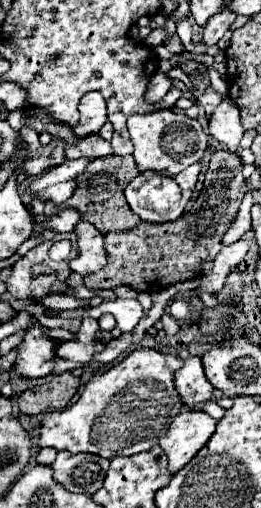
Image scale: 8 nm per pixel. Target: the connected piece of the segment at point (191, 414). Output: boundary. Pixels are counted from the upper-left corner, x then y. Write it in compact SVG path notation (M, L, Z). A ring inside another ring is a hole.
M196 410L182 412L172 420L166 436L160 440L160 446L168 456L170 474L176 474L196 456L196 452L214 434L214 428L216 420L210 418L206 412Z

